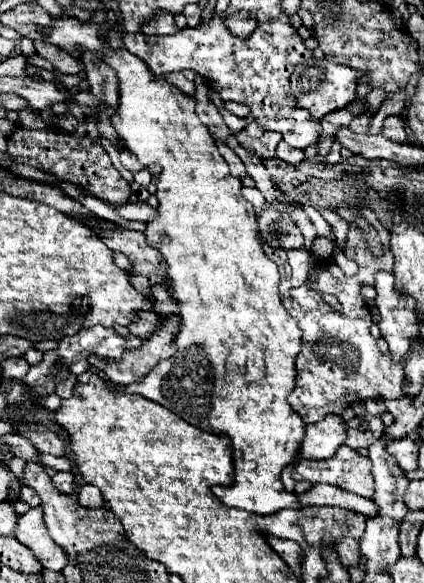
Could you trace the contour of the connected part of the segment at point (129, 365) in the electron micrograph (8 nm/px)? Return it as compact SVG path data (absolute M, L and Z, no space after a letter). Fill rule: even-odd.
M166 323L162 325L156 333L150 335L150 339L136 351L124 351L122 359L118 361L102 361L100 357L90 357L90 365L94 365L98 371L106 373L108 379L112 379L114 383L126 385L126 383L134 383L142 377L146 377L162 359L168 359L174 355L174 337L176 337L176 327L174 323Z

